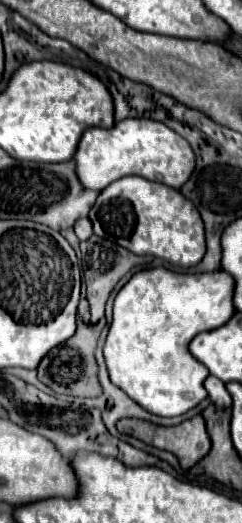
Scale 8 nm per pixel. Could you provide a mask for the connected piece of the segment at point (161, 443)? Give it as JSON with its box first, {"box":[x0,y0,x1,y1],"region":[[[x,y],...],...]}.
{"box":[141,415,211,469],"region":[[[195,415],[191,421],[185,421],[169,429],[165,427],[153,429],[151,423],[145,423],[141,439],[157,449],[171,451],[173,455],[177,455],[183,469],[191,469],[211,449],[211,441],[201,415]]]}

